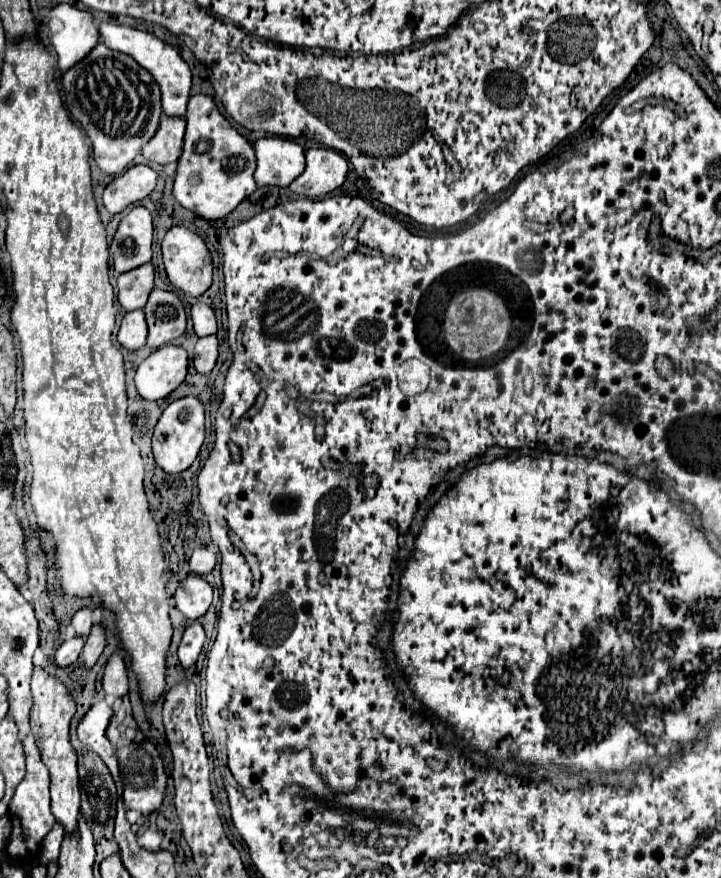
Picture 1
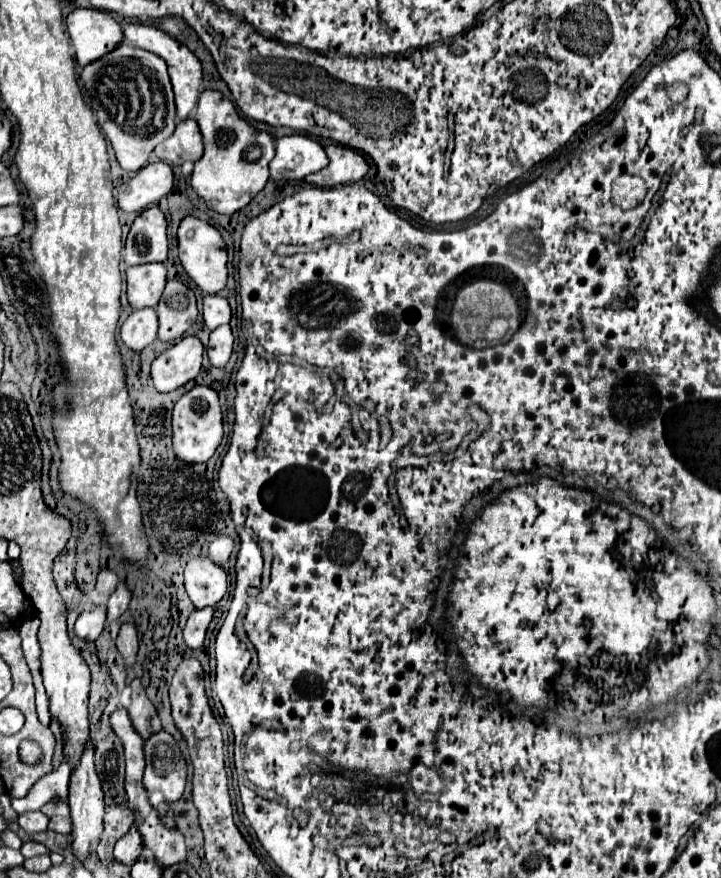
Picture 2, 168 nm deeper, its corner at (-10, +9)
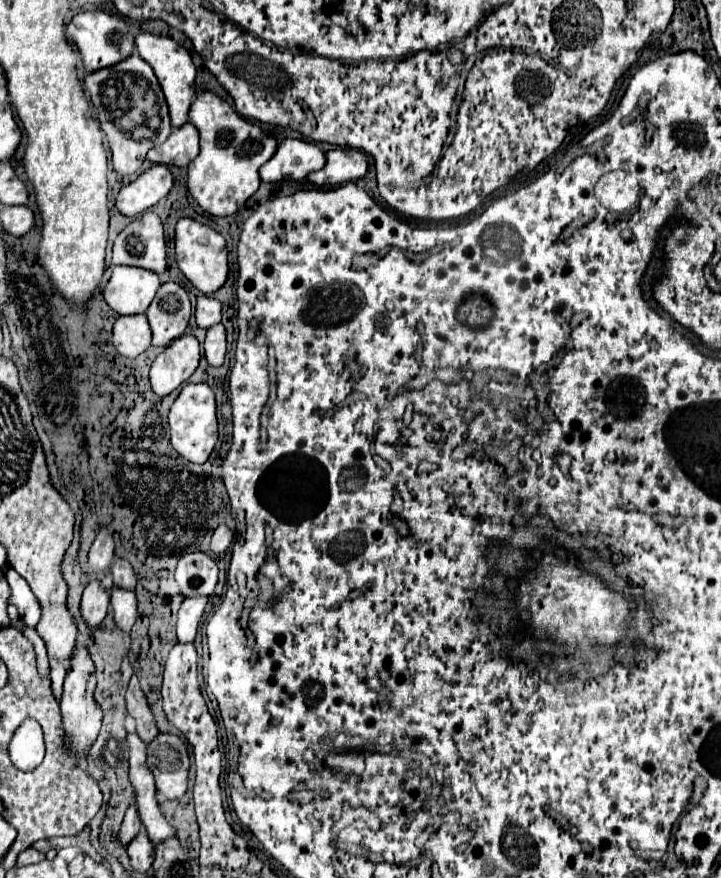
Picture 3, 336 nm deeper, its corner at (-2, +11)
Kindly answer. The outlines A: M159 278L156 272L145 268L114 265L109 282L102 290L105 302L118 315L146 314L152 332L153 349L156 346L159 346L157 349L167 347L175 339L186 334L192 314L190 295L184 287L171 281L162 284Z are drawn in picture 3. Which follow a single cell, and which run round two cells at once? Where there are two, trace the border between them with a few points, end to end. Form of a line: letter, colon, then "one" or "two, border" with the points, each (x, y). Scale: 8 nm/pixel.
A: two, border (161, 283), (156, 289), (145, 311), (146, 313)

